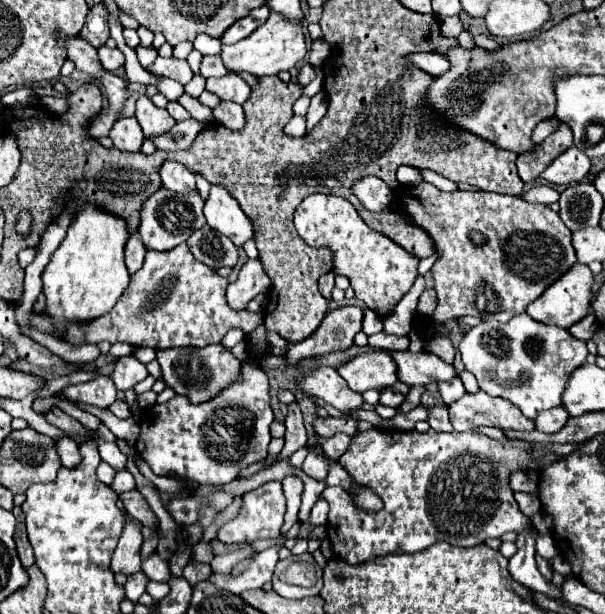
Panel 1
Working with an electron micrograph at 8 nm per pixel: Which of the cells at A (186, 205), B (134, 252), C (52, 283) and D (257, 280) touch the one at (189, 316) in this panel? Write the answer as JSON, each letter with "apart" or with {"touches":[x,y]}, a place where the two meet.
{"A":{"touches":[167,249]},"B":{"touches":[141,265]},"C":{"touches":[113,305]},"D":{"touches":[228,304]}}

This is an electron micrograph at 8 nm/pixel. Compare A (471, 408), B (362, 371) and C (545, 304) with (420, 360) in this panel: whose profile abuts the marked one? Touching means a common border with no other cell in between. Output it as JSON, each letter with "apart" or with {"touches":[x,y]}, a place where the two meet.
{"A":"apart","B":{"touches":[395,366]},"C":"apart"}

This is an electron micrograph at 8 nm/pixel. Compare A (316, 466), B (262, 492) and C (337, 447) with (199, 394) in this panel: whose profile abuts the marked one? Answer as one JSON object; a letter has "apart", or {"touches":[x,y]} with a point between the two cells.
{"A":"apart","B":"apart","C":"apart"}

